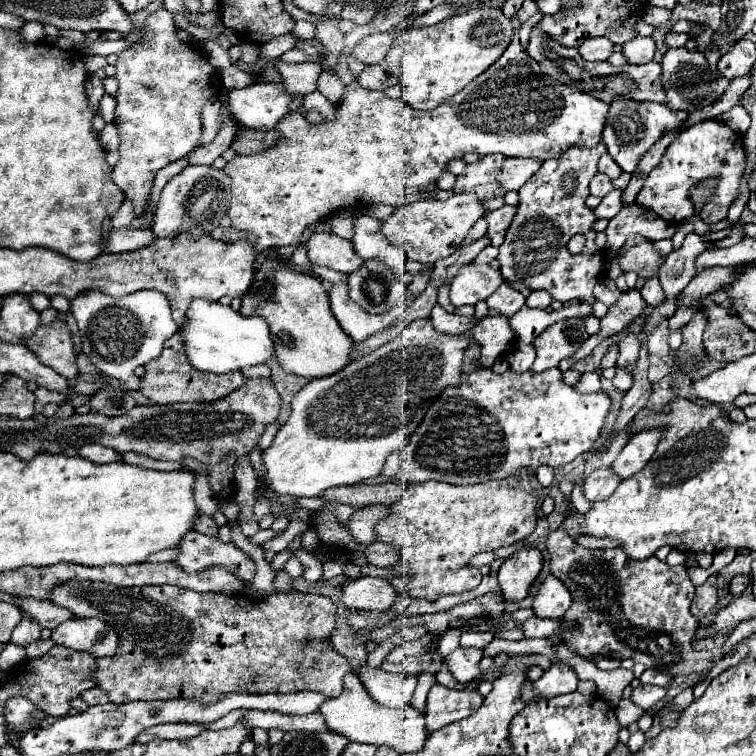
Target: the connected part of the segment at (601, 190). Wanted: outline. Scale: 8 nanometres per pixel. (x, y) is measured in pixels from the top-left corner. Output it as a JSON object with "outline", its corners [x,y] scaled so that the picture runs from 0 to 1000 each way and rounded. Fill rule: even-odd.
{"outline":[[[788,231],[786,237],[783,237],[783,242],[780,242],[780,258],[788,258],[788,261],[802,261],[807,253],[812,250],[812,245],[810,245],[810,239],[802,234],[802,231]]]}

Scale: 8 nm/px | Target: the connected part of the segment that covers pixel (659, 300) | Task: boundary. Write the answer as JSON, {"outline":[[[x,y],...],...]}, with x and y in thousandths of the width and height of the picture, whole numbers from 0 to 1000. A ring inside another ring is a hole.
{"outline":[[[862,366],[862,369],[857,369],[857,372],[852,374],[852,380],[849,380],[849,393],[852,393],[854,401],[862,403],[862,406],[870,406],[870,403],[876,403],[876,401],[881,398],[881,390],[878,390],[878,385],[876,385],[876,380],[873,380],[873,372],[870,372],[868,366]]]}

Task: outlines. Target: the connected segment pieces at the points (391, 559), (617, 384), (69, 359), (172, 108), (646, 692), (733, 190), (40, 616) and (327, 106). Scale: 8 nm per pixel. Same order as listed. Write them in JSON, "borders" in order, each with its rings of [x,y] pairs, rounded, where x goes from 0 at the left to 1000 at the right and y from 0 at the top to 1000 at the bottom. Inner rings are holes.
{"borders":[[[[492,718],[481,724],[481,734],[497,750],[521,750],[529,742],[529,731],[511,718]]],[[[817,488],[817,491],[815,491],[815,499],[810,501],[810,509],[812,509],[812,515],[815,515],[815,517],[828,520],[828,517],[836,512],[836,499],[833,499],[828,491]]],[[[71,425],[63,433],[53,430],[50,438],[40,446],[37,462],[42,462],[58,483],[69,485],[82,499],[93,501],[103,496],[101,470],[95,462],[95,448],[87,427]]],[[[214,9],[193,25],[190,46],[177,62],[159,70],[153,104],[159,115],[151,163],[161,187],[156,194],[159,213],[148,226],[148,237],[172,263],[177,284],[185,284],[198,261],[206,226],[259,194],[267,179],[267,142],[288,126],[294,107],[265,65],[235,52],[228,20]]],[[[844,906],[836,914],[836,930],[849,935],[849,938],[862,938],[873,930],[873,925],[878,925],[881,919],[881,909],[870,909],[870,906]]],[[[939,157],[931,163],[923,163],[913,171],[907,171],[878,202],[873,221],[868,221],[857,234],[854,242],[849,247],[849,253],[841,261],[841,271],[868,282],[870,287],[876,287],[878,292],[897,298],[905,290],[921,284],[918,279],[918,269],[913,263],[913,253],[937,231],[950,229],[952,239],[947,247],[947,255],[942,261],[939,269],[931,271],[931,276],[923,282],[923,287],[942,298],[950,295],[960,287],[963,274],[974,266],[974,261],[979,258],[979,239],[981,231],[987,226],[987,202],[984,202],[984,192],[981,192],[981,181],[968,173],[963,165]]],[[[21,790],[21,795],[24,795],[21,800],[29,808],[40,811],[56,832],[71,832],[77,824],[82,824],[87,819],[98,819],[95,808],[77,803],[66,795],[53,795],[53,792],[42,792],[42,790]]],[[[421,119],[401,128],[398,148],[405,149],[413,146],[421,147],[435,160],[442,160],[444,156],[444,140],[440,140]]]]}

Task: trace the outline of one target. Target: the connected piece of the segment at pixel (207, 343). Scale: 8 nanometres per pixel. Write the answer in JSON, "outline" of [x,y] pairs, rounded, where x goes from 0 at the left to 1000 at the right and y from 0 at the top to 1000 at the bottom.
{"outline":[[[270,396],[254,398],[246,417],[246,430],[238,433],[238,440],[246,454],[249,478],[259,488],[283,496],[317,491],[323,485],[344,483],[365,472],[354,427],[347,419],[320,419],[317,414],[307,411],[307,406],[291,401],[278,401]]]}

